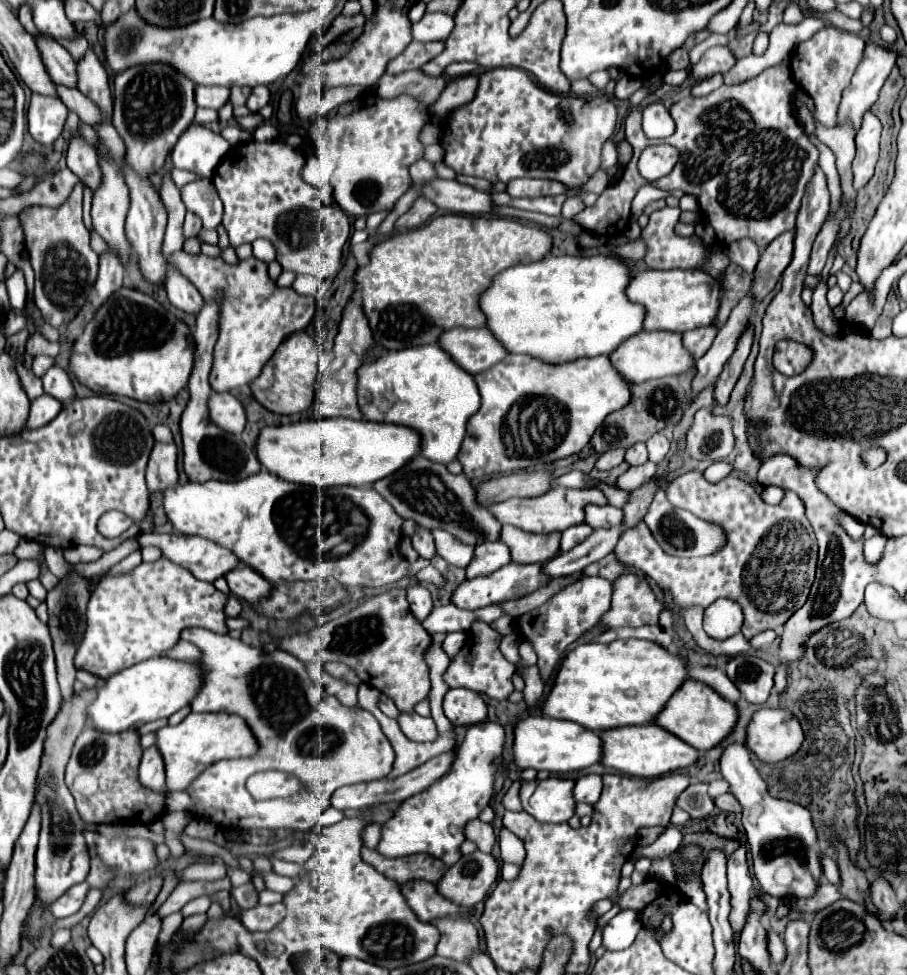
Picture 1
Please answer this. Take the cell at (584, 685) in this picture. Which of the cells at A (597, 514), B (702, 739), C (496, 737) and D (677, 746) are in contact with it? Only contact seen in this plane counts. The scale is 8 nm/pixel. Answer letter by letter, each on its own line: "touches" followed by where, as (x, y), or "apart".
A: apart
B: touches (669, 698)
C: apart
D: touches (626, 725)

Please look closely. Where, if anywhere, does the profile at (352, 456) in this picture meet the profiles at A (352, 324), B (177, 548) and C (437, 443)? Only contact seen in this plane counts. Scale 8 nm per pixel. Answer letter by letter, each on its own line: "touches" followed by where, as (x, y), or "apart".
A: touches (343, 416)
B: apart
C: touches (398, 425)

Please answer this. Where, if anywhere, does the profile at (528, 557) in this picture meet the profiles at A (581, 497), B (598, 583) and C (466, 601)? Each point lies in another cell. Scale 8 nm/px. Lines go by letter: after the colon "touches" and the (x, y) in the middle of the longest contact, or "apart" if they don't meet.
A: touches (530, 532)
B: apart
C: touches (527, 563)

